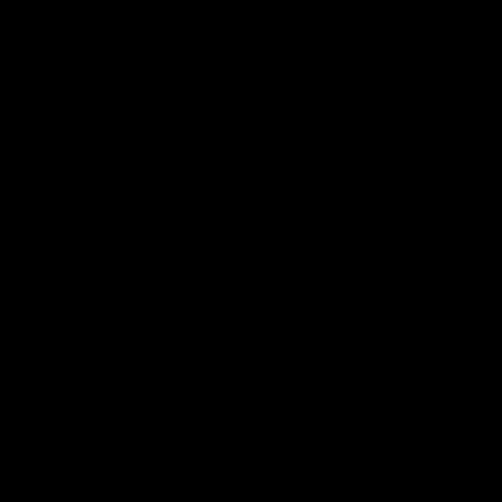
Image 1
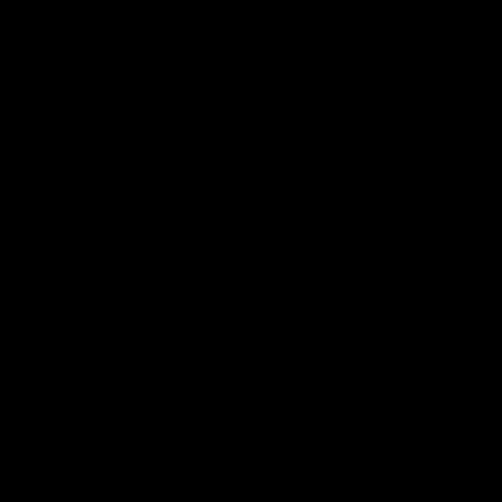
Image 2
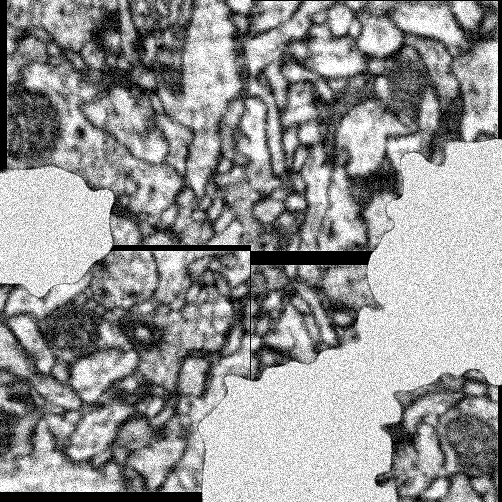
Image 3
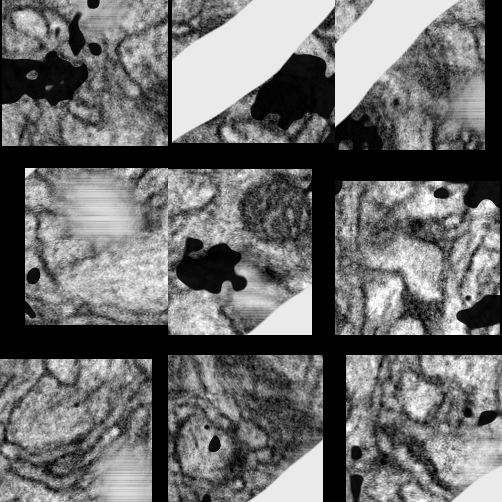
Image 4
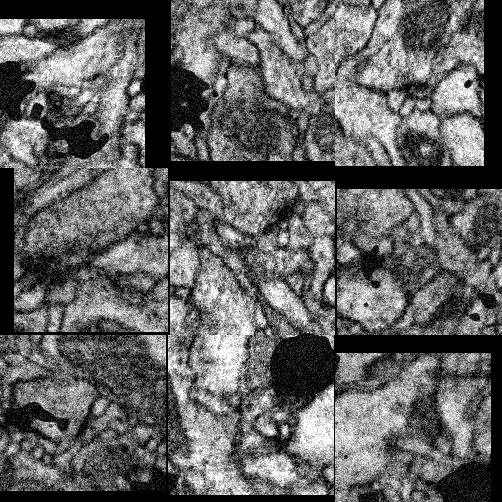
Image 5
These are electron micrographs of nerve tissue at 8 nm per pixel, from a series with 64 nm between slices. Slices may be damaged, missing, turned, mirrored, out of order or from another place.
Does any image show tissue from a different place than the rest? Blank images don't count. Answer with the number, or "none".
none

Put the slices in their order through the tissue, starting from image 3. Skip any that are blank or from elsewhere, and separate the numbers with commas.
3, 4, 5

